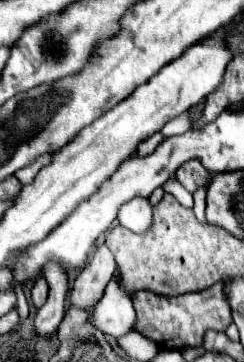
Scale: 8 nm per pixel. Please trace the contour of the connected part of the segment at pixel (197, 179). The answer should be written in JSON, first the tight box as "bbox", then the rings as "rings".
{"bbox":[174,158,212,192],"rings":[[[196,158],[184,162],[184,164],[176,170],[174,178],[176,178],[188,192],[196,192],[198,188],[208,186],[208,184],[212,182],[210,172],[208,172],[208,170],[202,166],[202,162],[196,160]]]}

